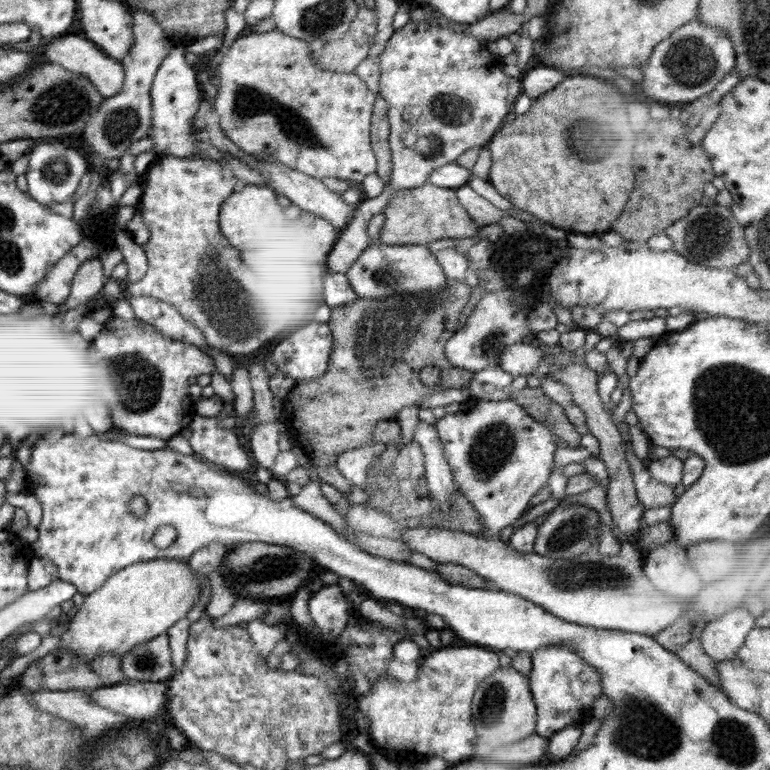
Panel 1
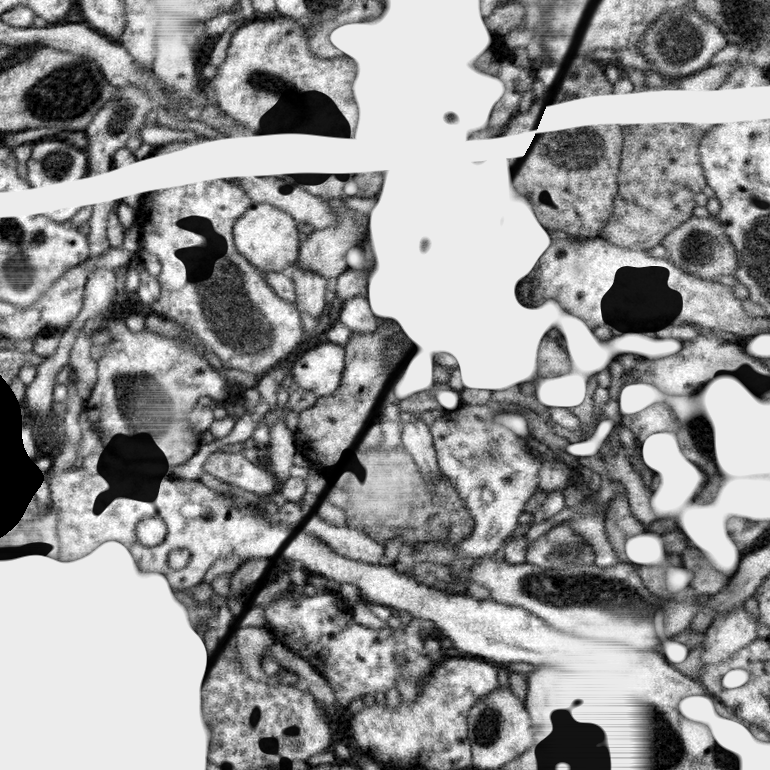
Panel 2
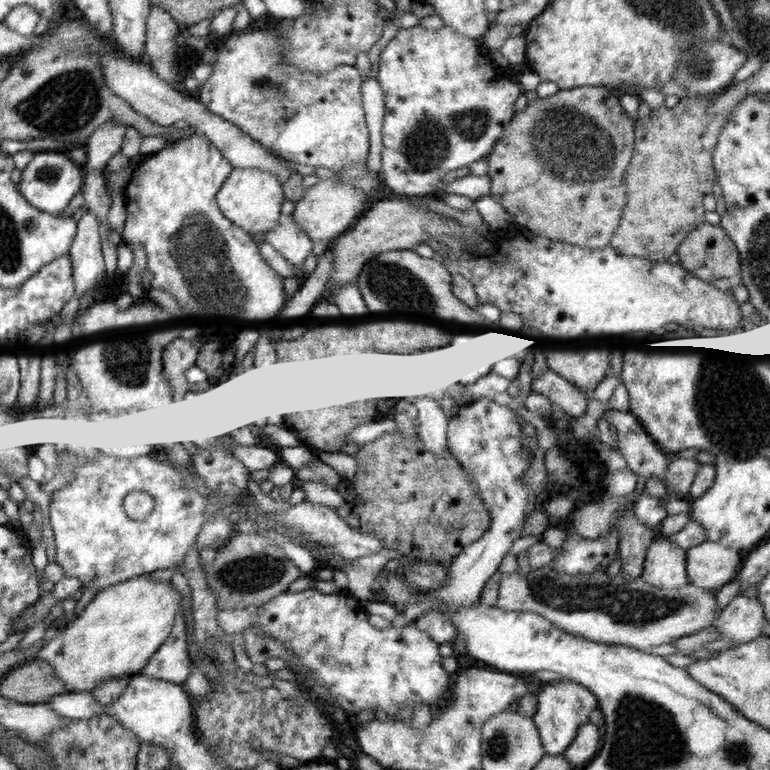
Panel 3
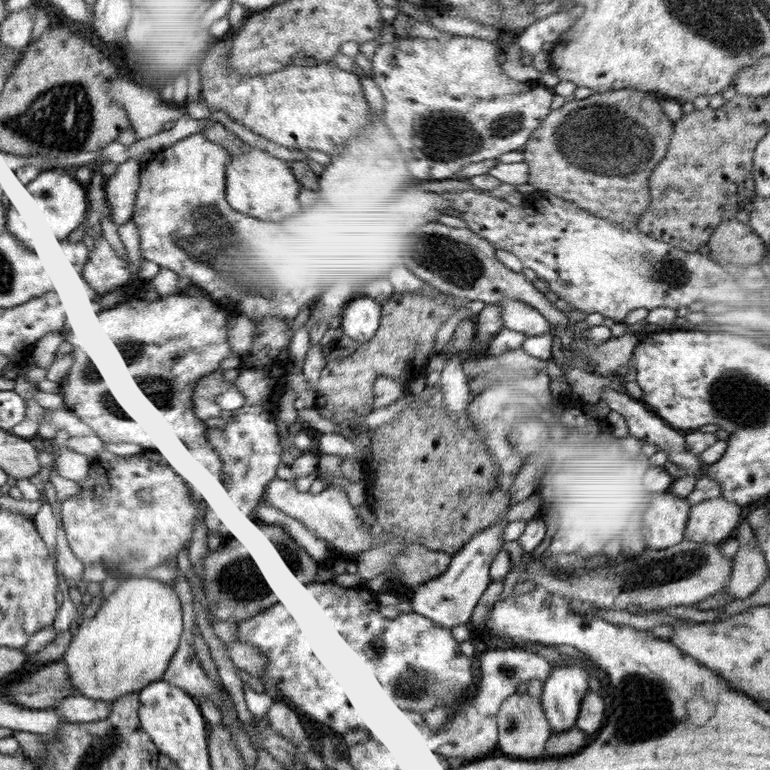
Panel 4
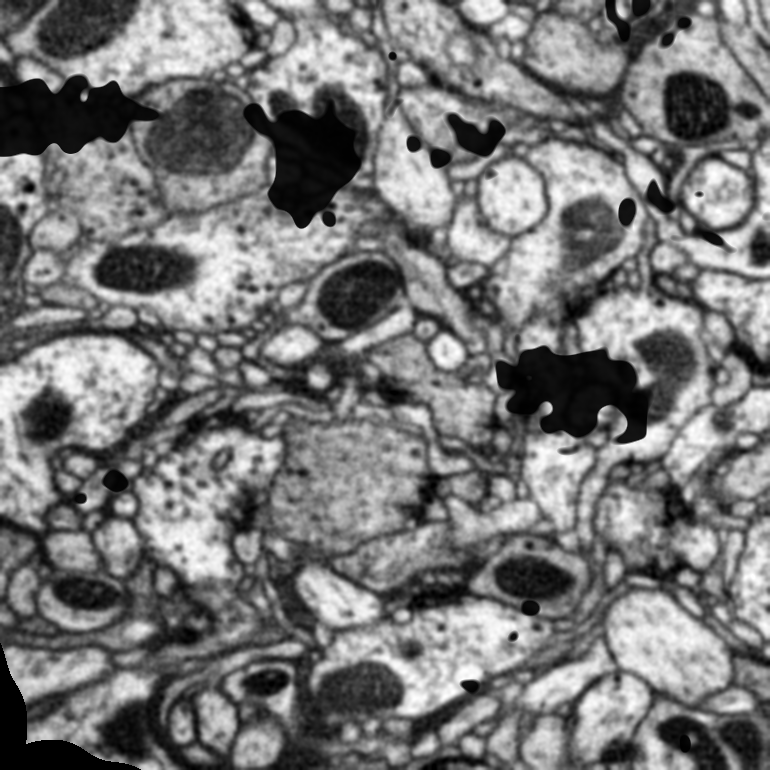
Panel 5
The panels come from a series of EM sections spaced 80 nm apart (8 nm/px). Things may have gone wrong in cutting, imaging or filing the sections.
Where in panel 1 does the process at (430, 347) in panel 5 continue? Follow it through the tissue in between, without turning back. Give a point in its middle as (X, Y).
(306, 355)

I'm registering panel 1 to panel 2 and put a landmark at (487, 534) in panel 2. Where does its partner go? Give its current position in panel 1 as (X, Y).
(494, 525)

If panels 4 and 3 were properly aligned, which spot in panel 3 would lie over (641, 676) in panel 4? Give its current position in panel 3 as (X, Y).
(644, 703)

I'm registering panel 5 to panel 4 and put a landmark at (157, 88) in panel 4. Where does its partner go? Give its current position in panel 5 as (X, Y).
(593, 91)

